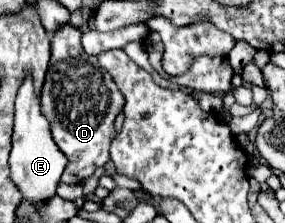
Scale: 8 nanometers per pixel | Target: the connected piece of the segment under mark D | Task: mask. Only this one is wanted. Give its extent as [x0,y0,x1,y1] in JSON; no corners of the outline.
[41,23,125,183]

